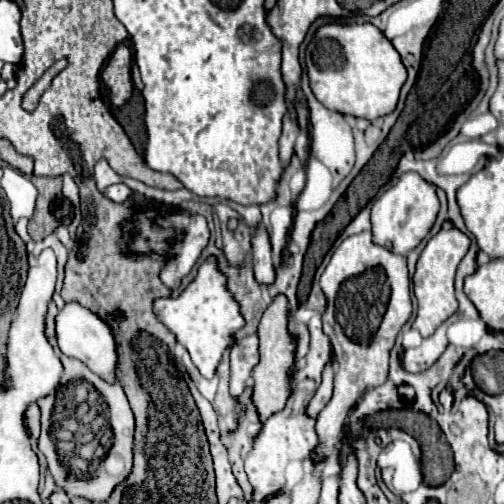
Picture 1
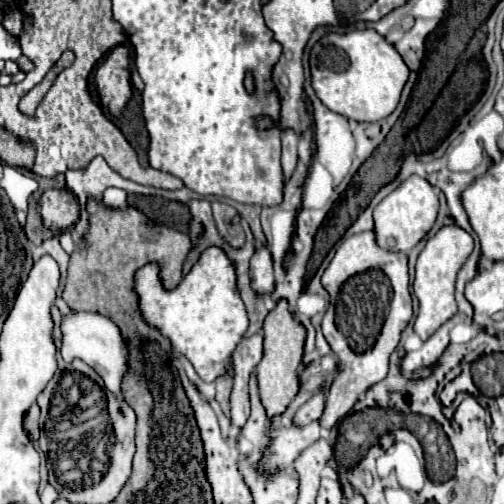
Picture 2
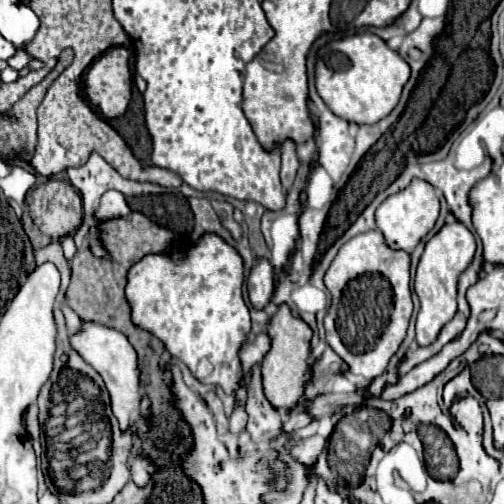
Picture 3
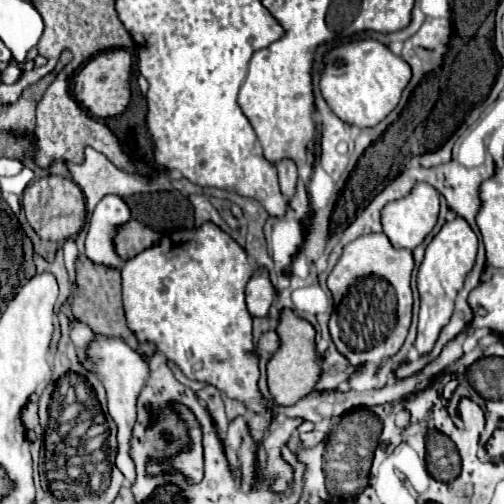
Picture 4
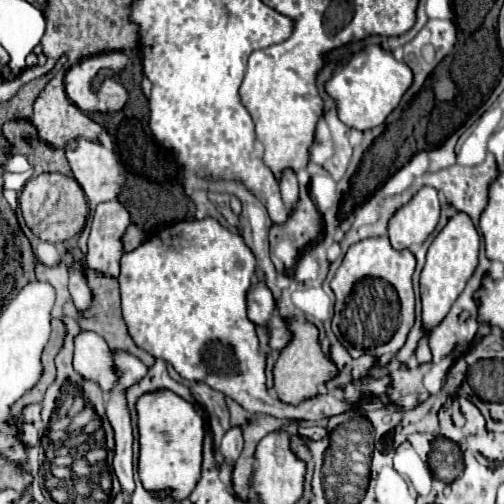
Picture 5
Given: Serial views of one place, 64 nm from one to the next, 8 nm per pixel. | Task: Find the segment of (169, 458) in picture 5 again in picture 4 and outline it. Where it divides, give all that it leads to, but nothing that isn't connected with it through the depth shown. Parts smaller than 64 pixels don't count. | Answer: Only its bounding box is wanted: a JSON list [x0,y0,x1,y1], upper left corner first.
[148,406,202,482]

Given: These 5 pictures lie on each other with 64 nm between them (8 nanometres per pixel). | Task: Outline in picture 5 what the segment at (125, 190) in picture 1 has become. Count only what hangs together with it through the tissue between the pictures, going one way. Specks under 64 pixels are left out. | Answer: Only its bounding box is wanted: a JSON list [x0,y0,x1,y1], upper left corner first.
[86,200,130,276]

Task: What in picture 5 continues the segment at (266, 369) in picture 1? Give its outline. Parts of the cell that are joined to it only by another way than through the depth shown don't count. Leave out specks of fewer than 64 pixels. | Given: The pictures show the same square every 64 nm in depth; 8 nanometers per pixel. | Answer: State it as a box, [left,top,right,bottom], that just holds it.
[272,320,336,404]

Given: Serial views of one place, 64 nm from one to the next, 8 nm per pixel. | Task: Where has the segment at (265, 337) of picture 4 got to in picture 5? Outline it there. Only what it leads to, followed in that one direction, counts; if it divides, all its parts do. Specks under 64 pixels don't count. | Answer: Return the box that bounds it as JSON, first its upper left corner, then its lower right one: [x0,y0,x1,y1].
[268,322,290,350]

